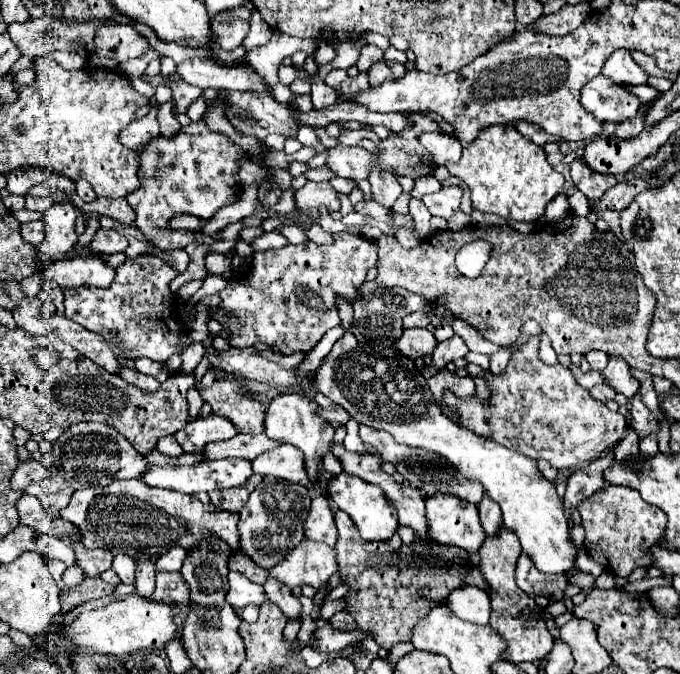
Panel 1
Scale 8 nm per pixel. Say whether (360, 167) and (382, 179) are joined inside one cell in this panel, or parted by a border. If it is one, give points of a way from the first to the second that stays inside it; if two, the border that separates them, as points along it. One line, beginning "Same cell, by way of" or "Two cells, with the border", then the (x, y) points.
Two cells, with the border (372, 201), (370, 181), (368, 180), (368, 178), (370, 172), (372, 171), (373, 165)

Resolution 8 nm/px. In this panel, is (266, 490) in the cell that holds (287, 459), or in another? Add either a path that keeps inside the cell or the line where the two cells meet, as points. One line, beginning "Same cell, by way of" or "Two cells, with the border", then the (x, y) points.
Two cells, with the border (264, 475), (278, 477), (288, 482), (301, 484), (302, 486), (308, 487), (313, 491)

